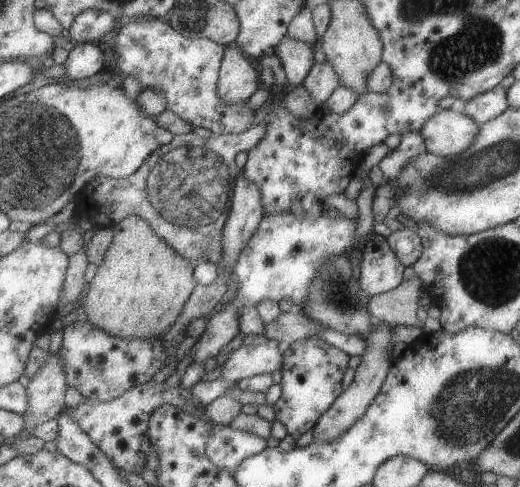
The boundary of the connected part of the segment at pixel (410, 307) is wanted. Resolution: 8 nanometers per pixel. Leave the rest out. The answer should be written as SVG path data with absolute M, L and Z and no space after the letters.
M413 276L411 280L403 281L392 290L370 297L367 302L367 312L373 318L377 318L379 321L386 321L391 326L421 327L419 320L417 320L416 311L417 298L423 294L422 287L423 284L421 284L419 278Z

